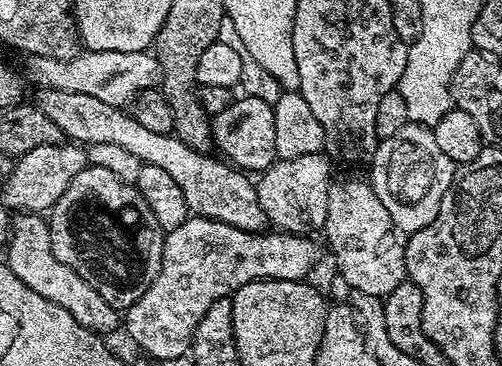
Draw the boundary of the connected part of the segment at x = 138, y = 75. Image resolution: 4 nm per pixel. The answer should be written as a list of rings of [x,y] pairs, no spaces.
[[[102,50],[101,52],[81,51],[69,60],[55,60],[45,56],[34,56],[27,61],[28,72],[40,88],[66,90],[70,94],[91,94],[110,106],[124,108],[135,100],[139,92],[147,88],[156,88],[160,82],[160,64],[151,51],[119,52]]]

